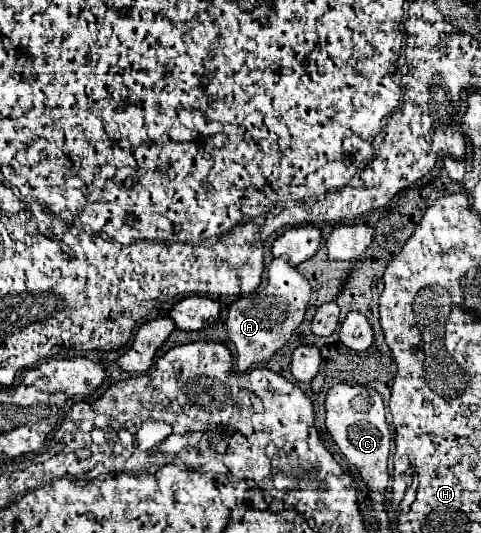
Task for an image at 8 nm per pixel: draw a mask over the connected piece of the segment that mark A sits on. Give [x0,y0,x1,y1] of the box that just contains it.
[225,257,311,373]

